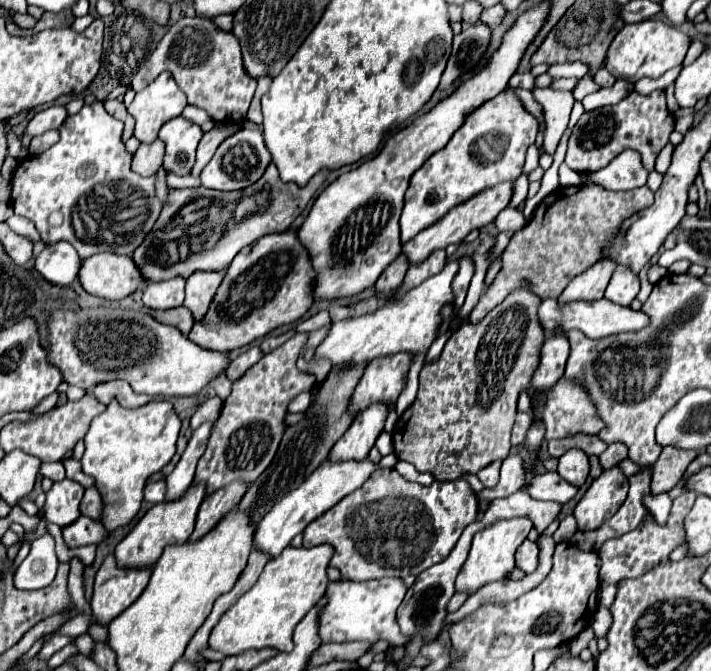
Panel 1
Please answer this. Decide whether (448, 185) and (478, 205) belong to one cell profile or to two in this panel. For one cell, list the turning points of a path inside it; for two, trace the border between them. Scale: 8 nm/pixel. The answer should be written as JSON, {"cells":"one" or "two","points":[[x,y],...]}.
{"cells":"two","points":[[445,216],[455,206],[461,205],[461,202],[466,202],[475,194],[480,194],[483,190],[498,186]]}

